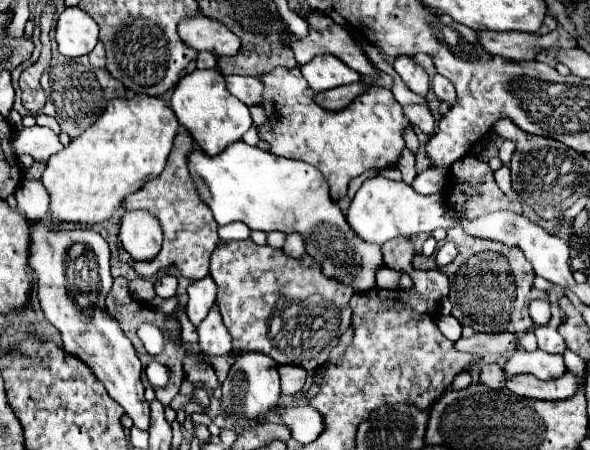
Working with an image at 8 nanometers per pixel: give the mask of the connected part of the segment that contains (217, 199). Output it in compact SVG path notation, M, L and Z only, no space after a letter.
M238 140L230 146L226 146L226 152L220 152L218 156L206 156L206 152L202 152L194 144L194 150L188 156L188 168L190 168L190 176L196 184L200 200L212 210L218 224L230 224L230 222L238 220L238 222L244 222L250 230L262 230L262 232L280 230L286 234L300 232L304 236L308 256L312 256L316 262L322 264L322 272L326 276L338 278L344 284L350 284L354 290L366 292L366 290L374 288L374 282L376 282L374 272L378 266L384 264L380 246L368 244L354 234L354 230L348 226L344 214L340 212L338 204L334 204L332 198L328 196L326 180L310 164L300 162L300 160L286 160L272 152L264 152L256 146L248 146L246 142Z

